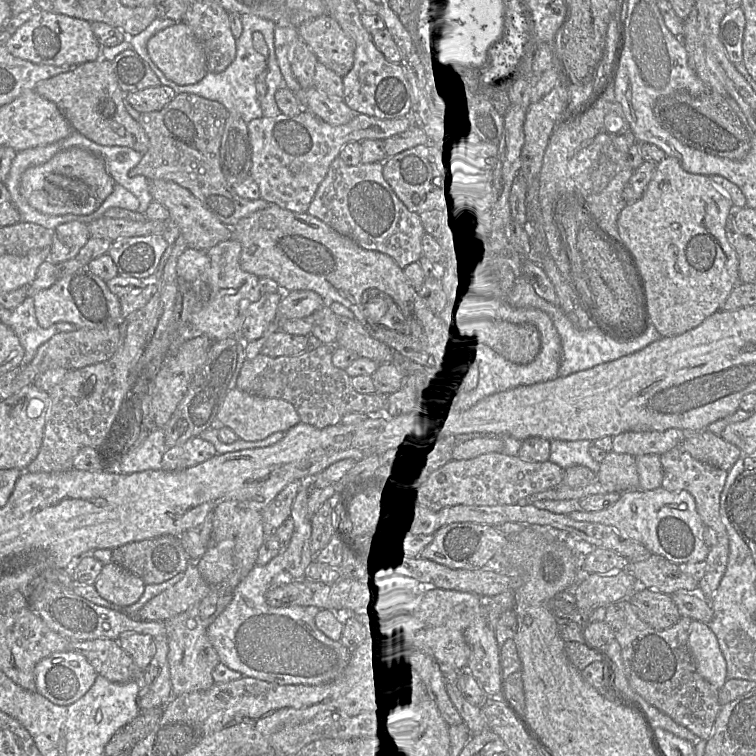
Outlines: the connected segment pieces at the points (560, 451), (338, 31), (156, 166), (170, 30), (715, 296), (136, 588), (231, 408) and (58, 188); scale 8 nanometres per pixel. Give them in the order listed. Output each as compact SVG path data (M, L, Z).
M549 440L549 461L563 469L581 465L589 468L595 474L598 473L600 463L595 461L589 454L592 445L590 440Z
M329 15L309 19L298 27L299 37L315 54L317 61L340 77L344 77L353 67L355 42L344 32L339 23Z
M190 93L176 94L161 110L141 113L138 123L148 137L149 146L140 162L130 171L130 176L142 175L148 180L172 181L186 188L209 212L229 227L236 225L240 219L268 207L270 203L261 198L256 200L241 198L222 173L220 146L228 113L221 103Z
M177 22L155 35L147 42L147 51L151 60L169 80L178 85L194 84L207 73L206 56L201 43L184 22Z
M666 156L657 164L655 173L648 183L643 196L635 202L627 203L625 208L620 212L617 219L617 230L620 239L616 240L623 246L644 290L650 323L652 323L662 337L678 336L699 326L706 318L721 309L733 288L739 283L737 254L728 242L725 231L726 221L733 211L734 206L728 196L708 176L688 173L681 167L676 158Z
M111 561L103 566L93 585L102 598L125 607L141 598L146 584L139 576Z
M229 389L217 413L219 424L231 428L241 440L258 441L275 432L287 432L301 422L301 418L290 402L280 398L264 398L240 390Z
M77 147L62 150L47 162L26 169L20 180L21 194L27 203L43 214L54 216L93 213L111 194L114 185L103 160Z

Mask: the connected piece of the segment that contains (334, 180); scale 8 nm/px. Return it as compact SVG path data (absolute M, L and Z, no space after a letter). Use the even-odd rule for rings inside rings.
M338 156L331 163L325 179L319 185L307 213L320 219L338 233L354 240L367 250L379 251L392 257L404 269L423 256L422 237L425 234L420 214L411 212L397 197L383 177L383 163L360 163L349 166Z

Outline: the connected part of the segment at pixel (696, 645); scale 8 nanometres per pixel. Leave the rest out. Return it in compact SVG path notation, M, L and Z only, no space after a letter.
M692 620L688 646L700 675L717 689L727 678L727 663L715 633L706 623Z

